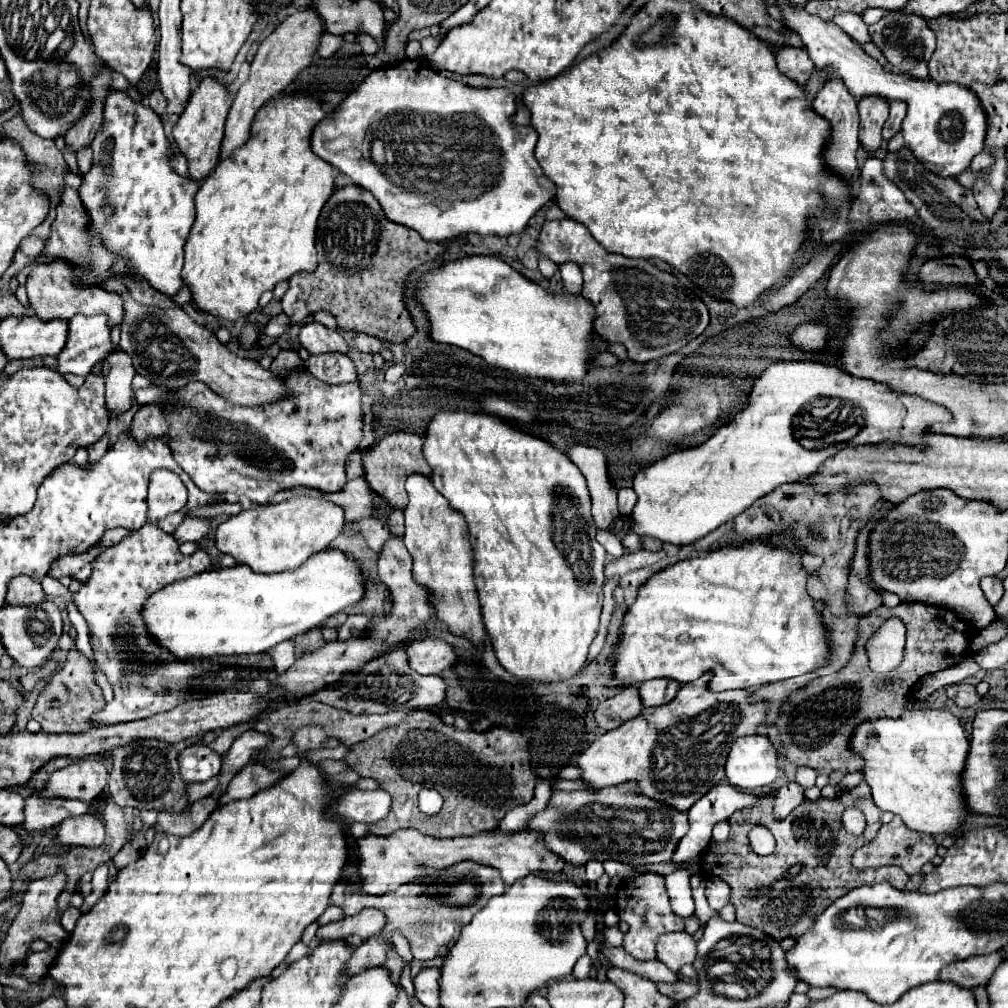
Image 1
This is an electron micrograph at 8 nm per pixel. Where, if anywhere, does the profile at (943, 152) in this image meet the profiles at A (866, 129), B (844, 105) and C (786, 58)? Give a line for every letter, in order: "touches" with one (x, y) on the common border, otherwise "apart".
A: touches (874, 95)
B: touches (844, 85)
C: touches (810, 57)

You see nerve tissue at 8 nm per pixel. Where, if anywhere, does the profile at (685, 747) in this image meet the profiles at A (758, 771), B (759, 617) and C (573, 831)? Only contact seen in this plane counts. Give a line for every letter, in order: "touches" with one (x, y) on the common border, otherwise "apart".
A: touches (728, 752)
B: touches (712, 689)
C: touches (641, 793)

